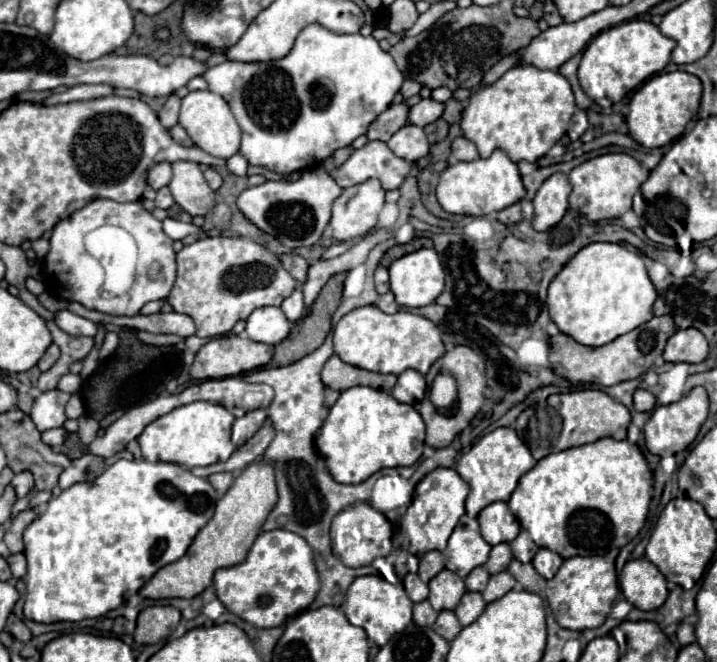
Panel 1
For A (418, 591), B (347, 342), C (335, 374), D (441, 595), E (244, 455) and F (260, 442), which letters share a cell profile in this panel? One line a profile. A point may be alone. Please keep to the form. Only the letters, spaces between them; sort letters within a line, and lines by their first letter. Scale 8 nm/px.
A
B
C
D
E F

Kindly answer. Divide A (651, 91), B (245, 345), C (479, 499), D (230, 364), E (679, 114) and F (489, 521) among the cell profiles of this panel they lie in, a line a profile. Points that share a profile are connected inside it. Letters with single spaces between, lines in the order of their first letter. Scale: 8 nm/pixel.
A E
B D
C
F

